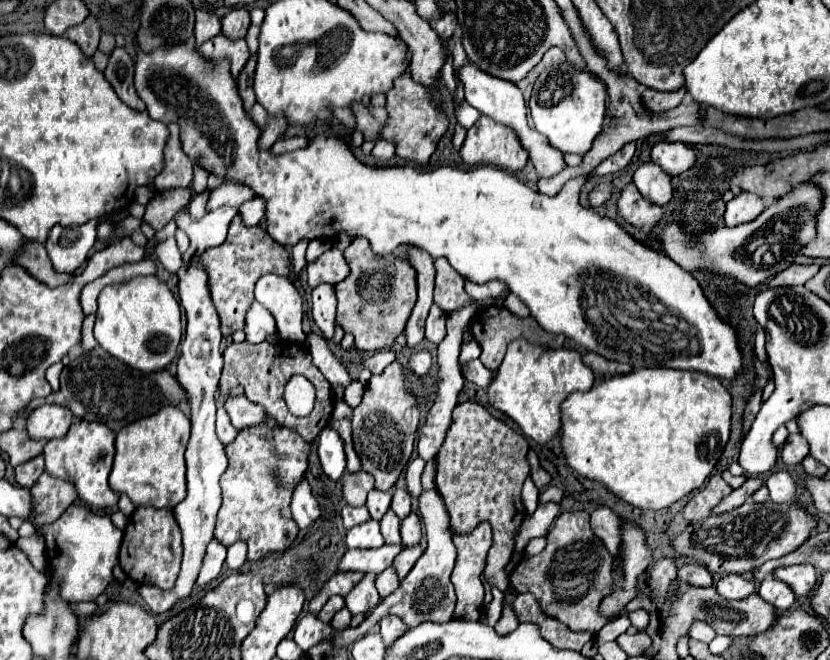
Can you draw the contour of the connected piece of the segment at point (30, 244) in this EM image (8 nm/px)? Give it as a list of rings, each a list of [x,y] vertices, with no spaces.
[[[27,241],[25,249],[21,251],[21,255],[15,259],[15,265],[25,267],[35,279],[39,279],[41,283],[47,283],[49,287],[59,287],[59,285],[67,285],[73,281],[73,275],[67,273],[57,273],[51,265],[51,261],[47,259],[47,251],[43,243],[37,241]]]

